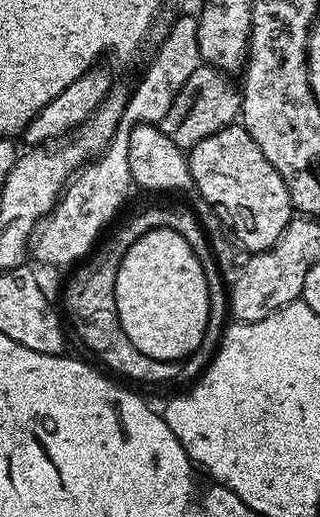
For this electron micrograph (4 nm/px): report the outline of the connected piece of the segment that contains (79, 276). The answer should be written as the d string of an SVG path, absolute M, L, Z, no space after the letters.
M192 208L145 209L142 213L135 214L126 225L120 225L118 224L94 248L84 263L78 264L70 272L74 273L70 275L69 282L65 285L65 309L63 308L63 313L71 329L71 324L73 324L73 329L77 332L78 339L86 345L86 350L109 349L109 345L113 345L113 341L117 341L117 329L121 325L119 323L119 311L115 307L115 275L119 271L119 263L123 263L123 255L127 255L131 243L135 243L135 239L147 235L147 231L174 229L179 231L179 235L183 235L183 239L187 239L187 243L191 243L191 251L195 251L199 263L203 263L203 275L207 275L211 316L209 318L209 331L203 335L203 343L200 349L201 357L212 360L217 353L218 345L221 343L221 334L227 328L227 318L230 316L229 295L227 284L221 277L220 267L217 266L212 245L195 216L194 210Z

